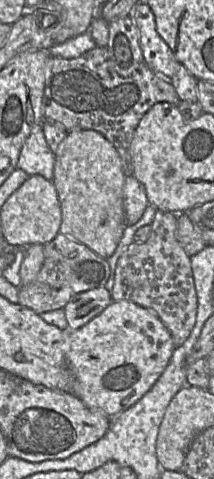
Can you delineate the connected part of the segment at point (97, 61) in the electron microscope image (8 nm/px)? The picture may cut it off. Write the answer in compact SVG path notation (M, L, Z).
M95 47L73 59L50 56L47 61L47 77L42 98L44 120L60 123L67 131L94 130L102 134L116 149L126 177L133 175L131 143L142 117L156 103L166 102L178 107L179 101L171 79L157 74L145 63L142 63L131 76L119 76L111 66L105 47Z

